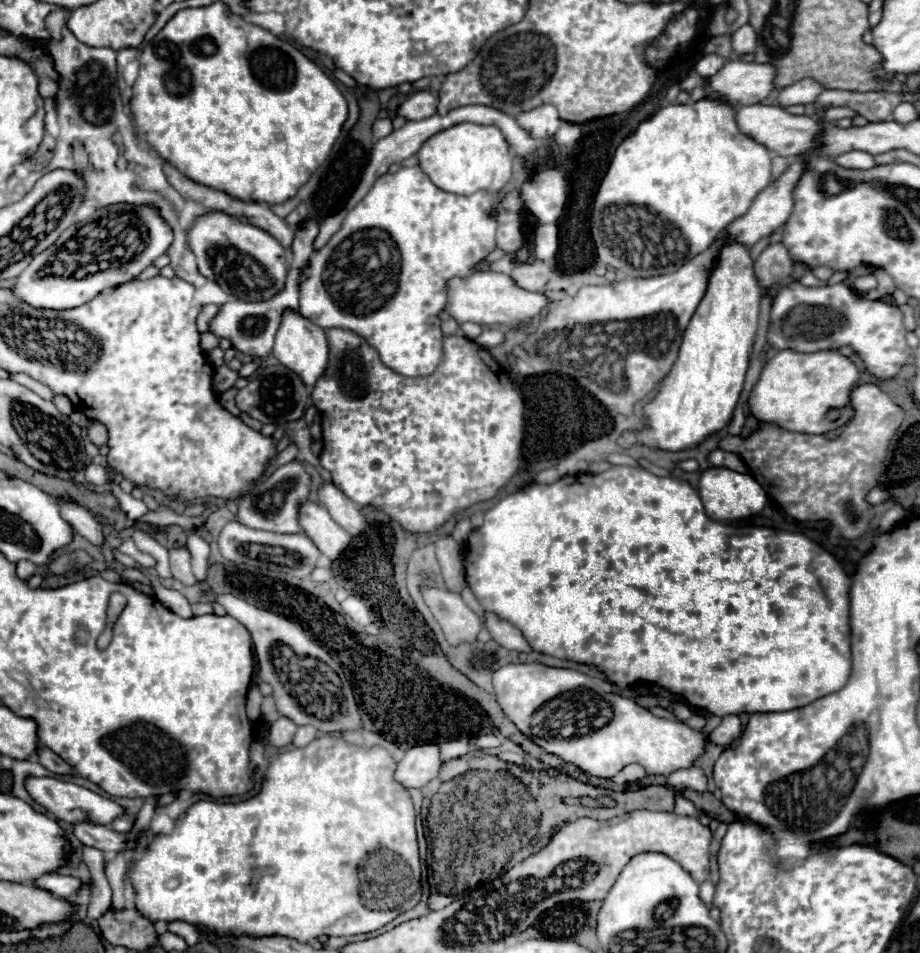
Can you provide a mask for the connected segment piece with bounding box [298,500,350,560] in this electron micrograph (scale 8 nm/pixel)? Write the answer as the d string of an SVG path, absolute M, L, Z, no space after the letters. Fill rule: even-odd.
M304 500L298 506L298 522L302 526L302 532L330 560L336 560L338 552L342 552L342 548L350 544L350 534L332 520L326 508L312 500Z

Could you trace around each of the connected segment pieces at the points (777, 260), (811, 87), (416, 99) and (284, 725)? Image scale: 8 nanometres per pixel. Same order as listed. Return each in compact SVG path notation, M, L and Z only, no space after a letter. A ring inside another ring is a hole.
M770 244L754 262L754 276L760 288L772 288L776 284L784 284L792 272L792 258L786 252L784 244Z
M802 78L802 80L782 88L780 94L778 94L778 102L784 108L792 106L792 104L812 104L822 90L824 88L820 84L814 84L814 80Z
M422 90L408 96L408 100L398 108L398 114L404 116L406 120L424 120L436 114L436 106L438 106L438 98L428 90Z
M282 716L282 718L278 718L278 720L272 724L270 740L268 740L268 742L270 742L272 746L282 748L282 746L286 746L286 744L292 742L296 730L298 730L298 726L296 726L292 720L288 720L288 718Z

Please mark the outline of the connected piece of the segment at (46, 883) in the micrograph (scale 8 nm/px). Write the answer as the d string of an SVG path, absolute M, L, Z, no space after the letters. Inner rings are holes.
M44 874L40 878L36 878L32 882L34 886L50 892L56 898L66 898L70 894L74 894L80 888L80 880L72 878L72 876L60 876L60 874Z

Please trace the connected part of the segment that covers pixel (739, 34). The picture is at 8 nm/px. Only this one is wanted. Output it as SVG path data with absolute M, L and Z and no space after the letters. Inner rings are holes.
M750 24L740 26L734 34L732 34L732 48L736 54L748 54L754 52L756 48L756 32Z

